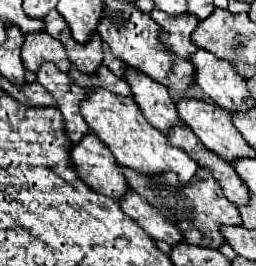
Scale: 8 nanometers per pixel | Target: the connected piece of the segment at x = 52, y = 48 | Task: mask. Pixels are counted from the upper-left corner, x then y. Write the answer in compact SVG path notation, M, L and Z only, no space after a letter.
M34 33L30 37L24 37L24 47L22 47L22 63L28 71L38 73L40 65L52 61L58 69L62 69L64 73L70 71L72 63L66 57L64 45L50 37L48 33Z

